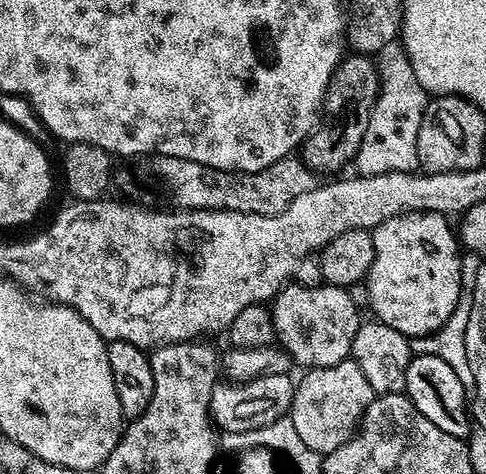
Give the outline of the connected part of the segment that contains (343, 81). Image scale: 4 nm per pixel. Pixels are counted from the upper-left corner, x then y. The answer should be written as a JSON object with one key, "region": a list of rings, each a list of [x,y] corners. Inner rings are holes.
{"region":[[[351,53],[339,60],[323,97],[321,122],[301,148],[301,158],[312,171],[339,173],[346,163],[348,166],[354,160],[357,149],[361,149],[361,137],[365,137],[365,129],[369,126],[369,113],[378,92],[379,68],[372,56]]]}

